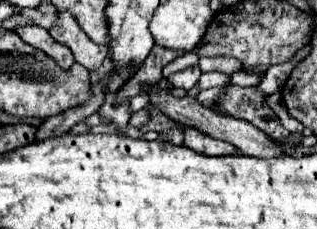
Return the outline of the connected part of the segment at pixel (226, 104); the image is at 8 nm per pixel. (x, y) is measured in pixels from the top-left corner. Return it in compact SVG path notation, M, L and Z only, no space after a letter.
M227 87L227 93L219 97L217 105L223 113L249 121L257 129L265 131L273 141L281 143L289 135L289 131L279 123L279 117L271 111L271 107L265 103L265 95L259 95L253 87L241 89L241 87Z

